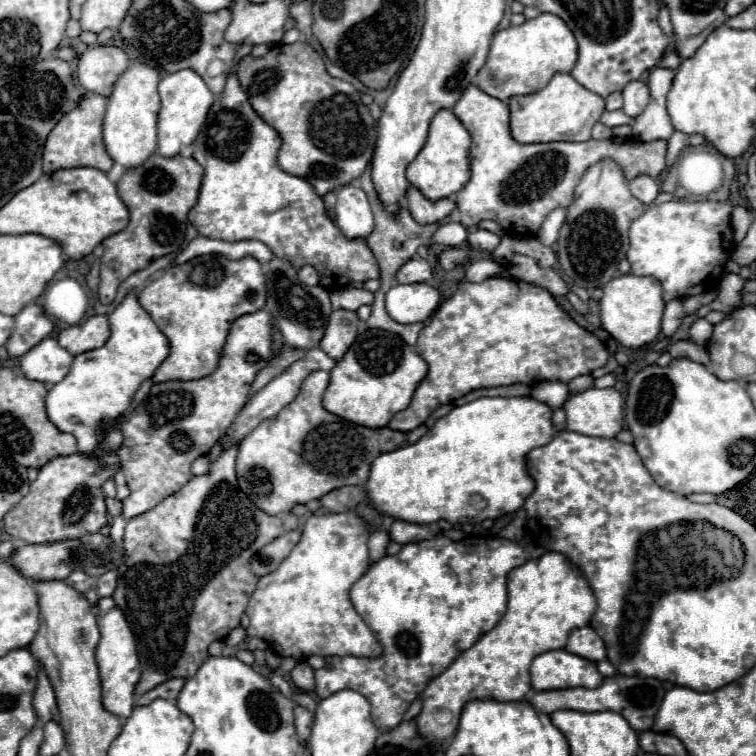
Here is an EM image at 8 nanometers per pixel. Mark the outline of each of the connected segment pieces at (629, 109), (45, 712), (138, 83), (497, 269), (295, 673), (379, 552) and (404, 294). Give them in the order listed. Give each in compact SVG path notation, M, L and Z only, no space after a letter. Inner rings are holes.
M633 80L623 88L623 112L637 118L649 104L649 88L643 80Z
M39 668L39 680L37 680L37 688L35 688L33 706L35 706L35 712L37 712L41 722L59 720L55 692L53 692L53 686L51 686L51 682L49 682L49 678L47 678L43 668Z
M133 62L125 76L117 80L113 96L107 98L107 114L103 120L103 142L107 154L113 162L123 168L137 168L157 148L157 114L159 114L159 96L157 96L159 72L147 64Z
M479 258L479 260L473 260L469 262L467 270L465 270L465 278L467 280L473 280L473 282L481 282L485 278L491 278L495 274L501 274L505 266L495 262L493 258Z
M299 662L291 670L291 680L301 692L313 692L315 688L315 678L313 678L313 668L307 662Z
M375 530L369 536L369 556L371 556L371 562L377 562L377 560L381 560L387 554L387 544L389 542L391 542L391 538L389 538L389 532L385 532L385 530Z
M395 284L387 292L387 312L393 316L393 320L401 324L413 324L413 322L425 322L439 306L441 296L439 292L425 284Z

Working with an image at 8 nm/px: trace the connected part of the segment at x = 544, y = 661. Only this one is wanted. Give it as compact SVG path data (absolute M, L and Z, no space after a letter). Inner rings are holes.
M551 650L539 654L531 664L531 686L541 690L553 688L573 688L581 684L583 688L597 688L603 676L591 660L573 656L567 650Z

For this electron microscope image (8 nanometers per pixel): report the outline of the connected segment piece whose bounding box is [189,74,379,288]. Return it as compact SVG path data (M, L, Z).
M237 74L227 78L223 94L213 102L207 120L199 132L199 140L193 142L193 158L205 168L201 182L201 192L197 204L189 212L189 222L197 228L201 236L219 238L227 242L235 240L261 240L275 256L297 264L297 268L311 264L321 276L321 286L325 288L345 288L347 282L365 282L367 278L379 278L379 266L365 244L365 240L345 240L341 230L327 216L323 198L317 196L313 186L299 176L291 176L277 166L277 152L281 146L281 136L271 128L249 104Z

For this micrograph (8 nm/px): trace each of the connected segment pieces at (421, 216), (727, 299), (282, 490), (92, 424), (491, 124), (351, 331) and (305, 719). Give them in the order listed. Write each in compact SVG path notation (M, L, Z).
M411 186L407 190L407 208L419 224L433 224L445 220L453 212L455 202L451 198L441 198L433 202L425 198L415 186Z
M725 274L721 278L721 284L719 284L719 296L707 304L705 308L701 306L697 310L697 316L703 318L709 310L719 310L719 312L727 312L727 310L735 310L739 304L741 304L741 292L743 292L743 284L745 280L739 276L739 274Z
M311 372L299 394L275 418L263 420L241 444L237 452L237 482L247 498L265 514L287 514L295 504L307 504L333 488L345 484L365 484L373 460L405 444L407 434L391 428L365 428L351 424L321 406L321 396L329 384L329 372Z
M135 290L123 298L123 302L107 316L107 320L109 320L109 330L111 330L109 340L97 350L75 356L69 374L61 382L53 384L45 398L49 420L59 430L71 432L77 438L77 454L85 454L85 456L91 454L99 446L99 436L103 432L103 426L113 424L117 416L123 414L131 406L131 400L135 392L139 390L141 382L151 378L155 370L159 368L159 364L165 360L165 356L169 356L169 340L165 340L163 332L157 328L157 324L153 324L151 316L141 308L141 304L137 302Z
M469 86L461 100L453 106L453 114L473 136L471 144L471 178L455 194L461 214L461 224L467 228L477 226L481 220L497 222L513 236L535 236L545 216L559 208L569 206L573 190L579 184L585 168L601 158L613 158L625 168L627 180L639 174L657 178L667 168L665 154L667 142L639 142L635 138L611 140L585 140L585 142L549 142L549 144L519 144L509 132L509 108L505 102Z
M333 310L331 316L329 316L329 322L327 322L327 330L319 342L319 348L335 358L335 360L341 360L341 356L347 352L349 344L353 344L357 332L359 320L357 320L357 314L351 312L351 310Z
M295 706L293 714L295 714L295 728L297 728L297 736L299 736L301 744L307 746L307 742L309 742L309 734L311 734L311 722L313 722L313 716L311 716L311 712L305 710L303 706Z

